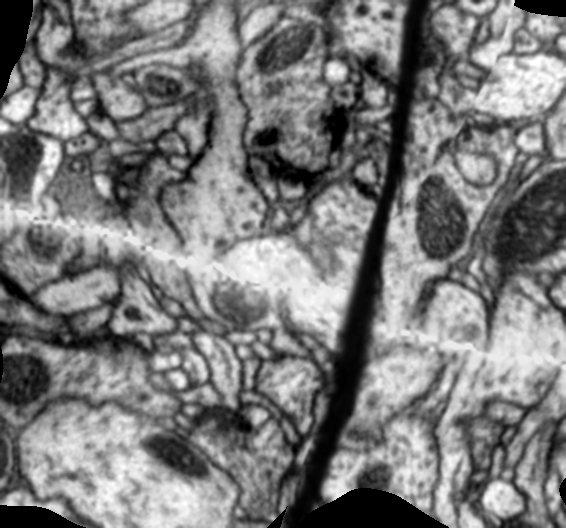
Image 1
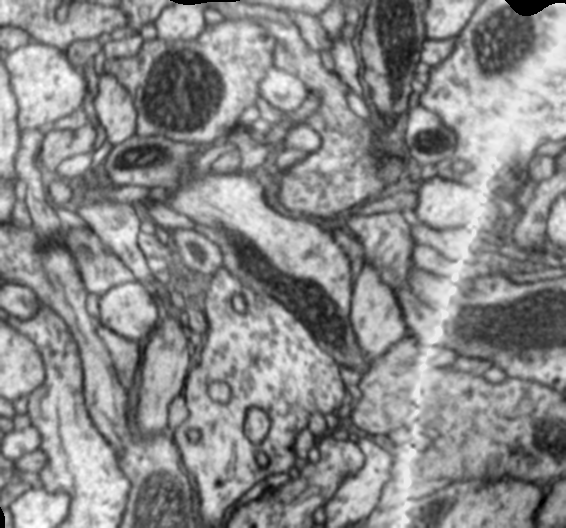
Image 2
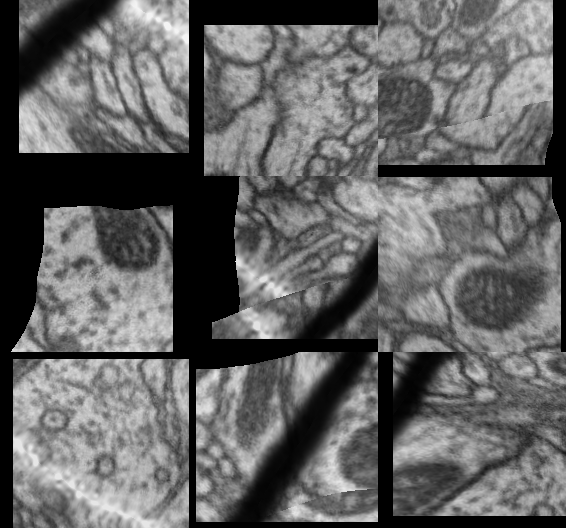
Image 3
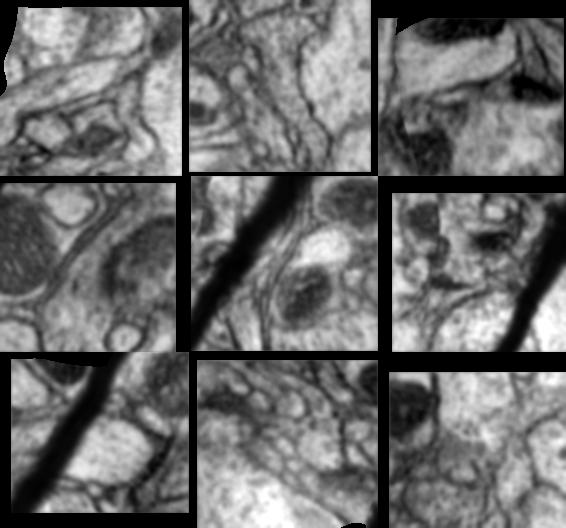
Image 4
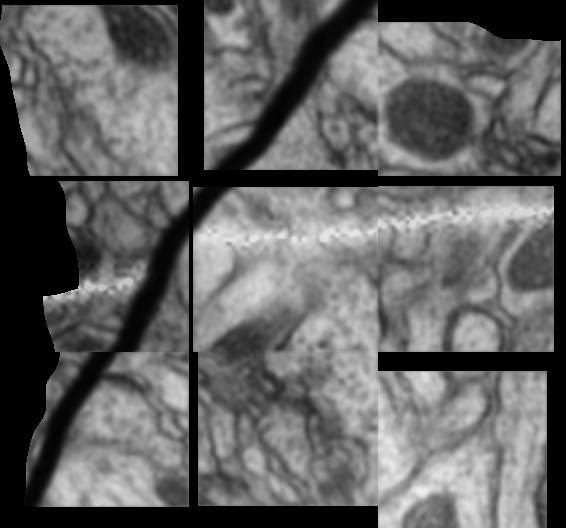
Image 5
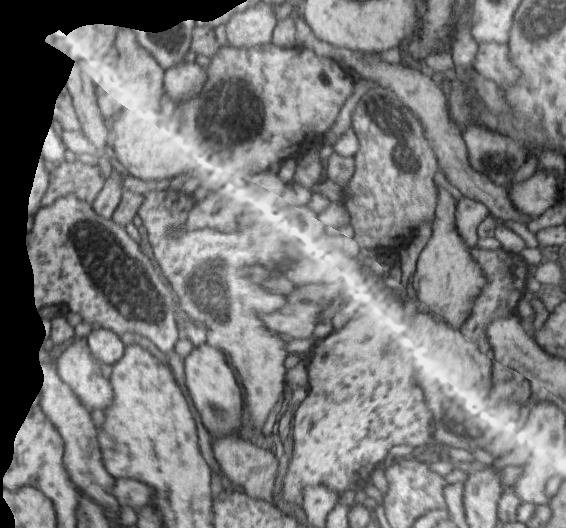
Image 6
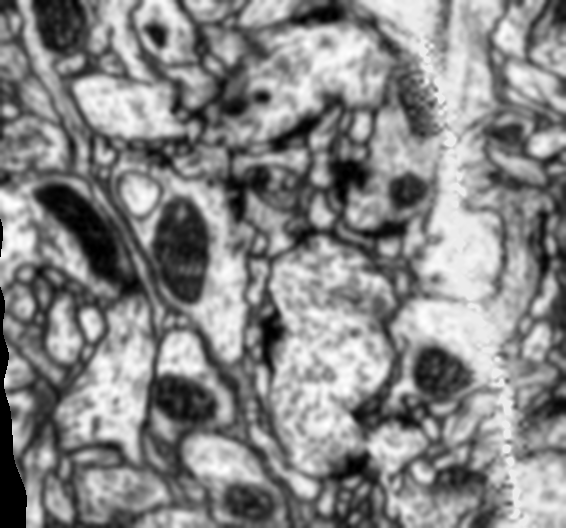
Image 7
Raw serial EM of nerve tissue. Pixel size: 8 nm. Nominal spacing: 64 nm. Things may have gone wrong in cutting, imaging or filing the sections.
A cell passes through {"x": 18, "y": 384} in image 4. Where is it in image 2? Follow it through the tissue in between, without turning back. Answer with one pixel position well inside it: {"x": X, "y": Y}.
{"x": 184, "y": 20}

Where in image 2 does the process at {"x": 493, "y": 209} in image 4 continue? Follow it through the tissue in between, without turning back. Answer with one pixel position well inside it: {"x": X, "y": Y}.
{"x": 284, "y": 90}

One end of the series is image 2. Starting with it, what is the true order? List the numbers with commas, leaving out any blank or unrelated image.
2, 3, 5, 6, 1, 7, 4

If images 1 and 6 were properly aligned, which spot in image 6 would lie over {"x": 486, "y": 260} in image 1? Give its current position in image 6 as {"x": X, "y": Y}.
{"x": 167, "y": 316}

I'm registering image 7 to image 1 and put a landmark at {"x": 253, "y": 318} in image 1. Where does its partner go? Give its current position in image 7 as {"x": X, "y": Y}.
{"x": 422, "y": 385}

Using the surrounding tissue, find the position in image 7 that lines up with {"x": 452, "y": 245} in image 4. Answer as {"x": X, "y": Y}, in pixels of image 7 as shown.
{"x": 385, "y": 186}

